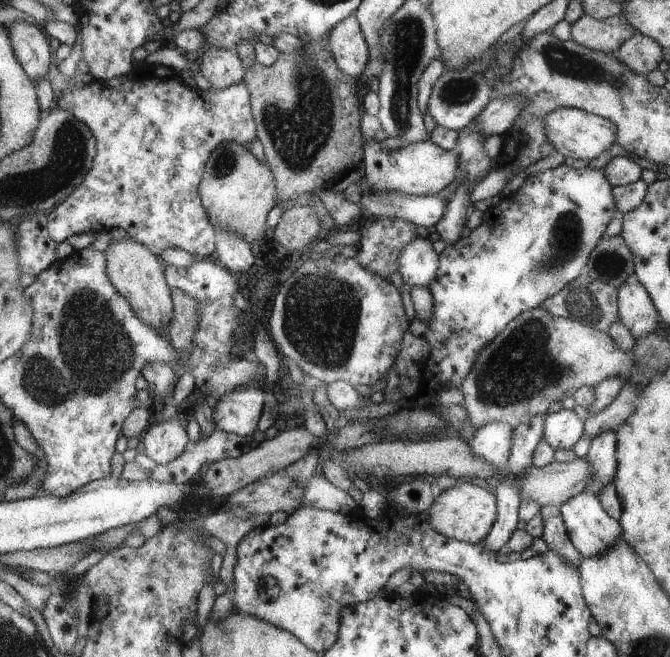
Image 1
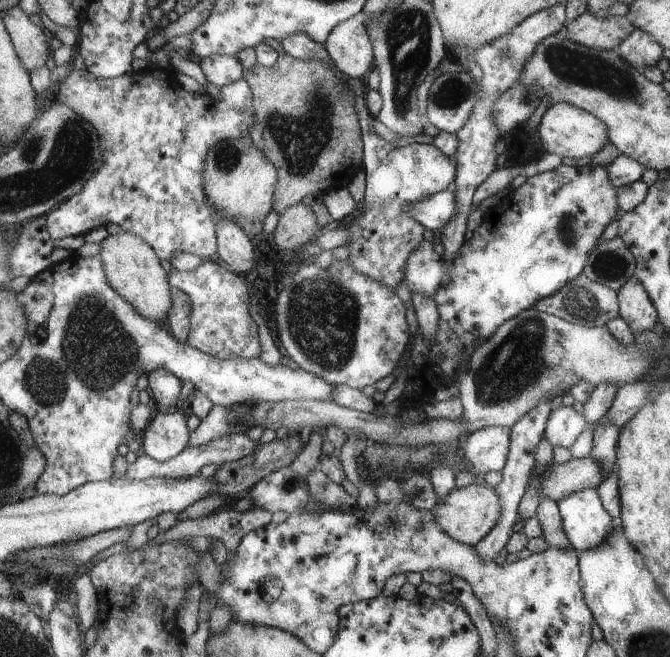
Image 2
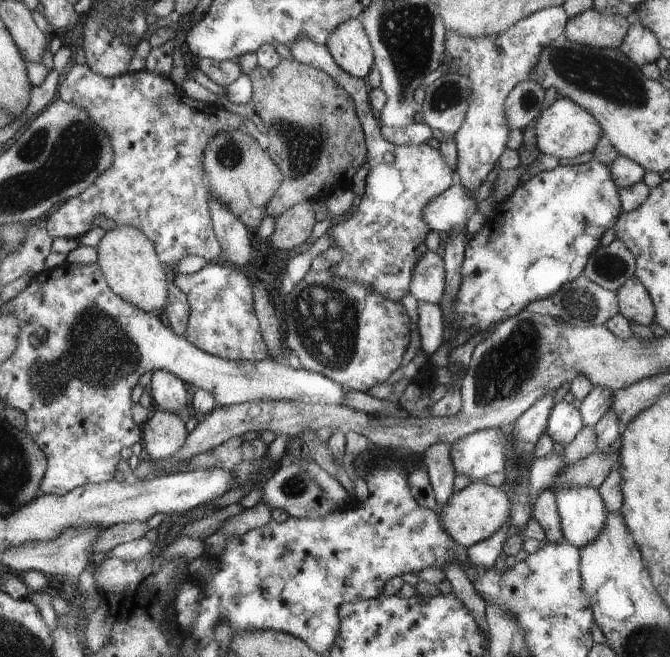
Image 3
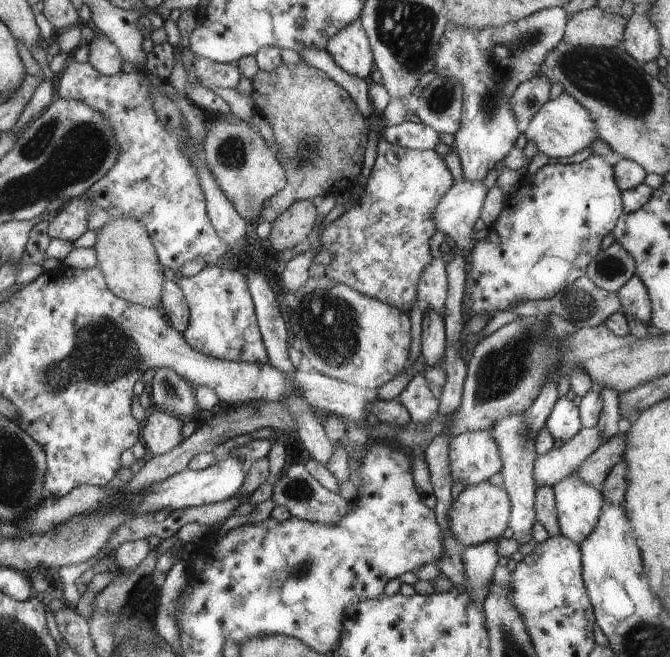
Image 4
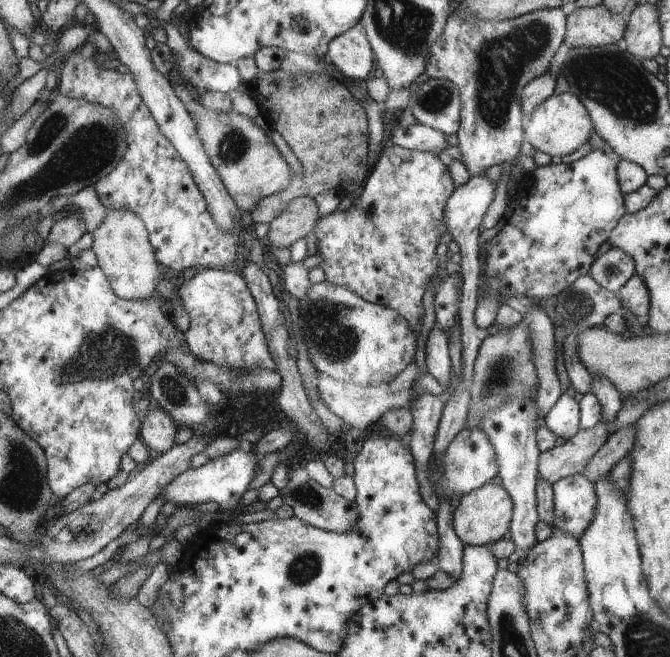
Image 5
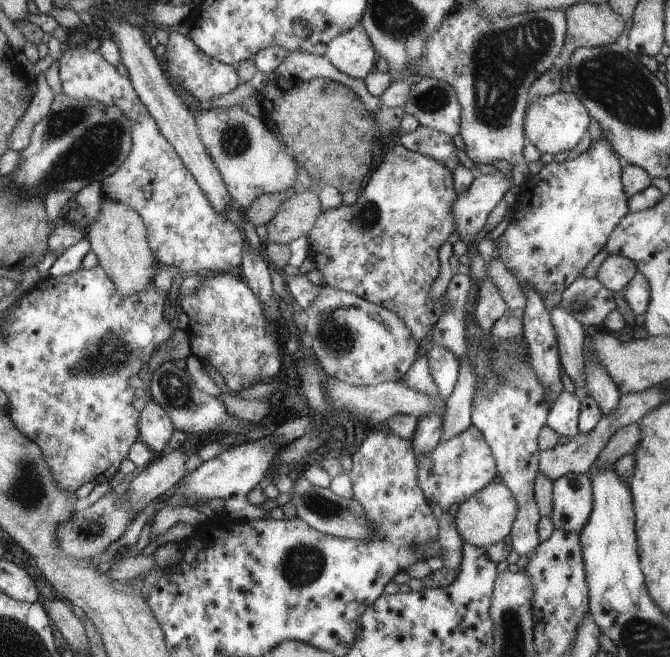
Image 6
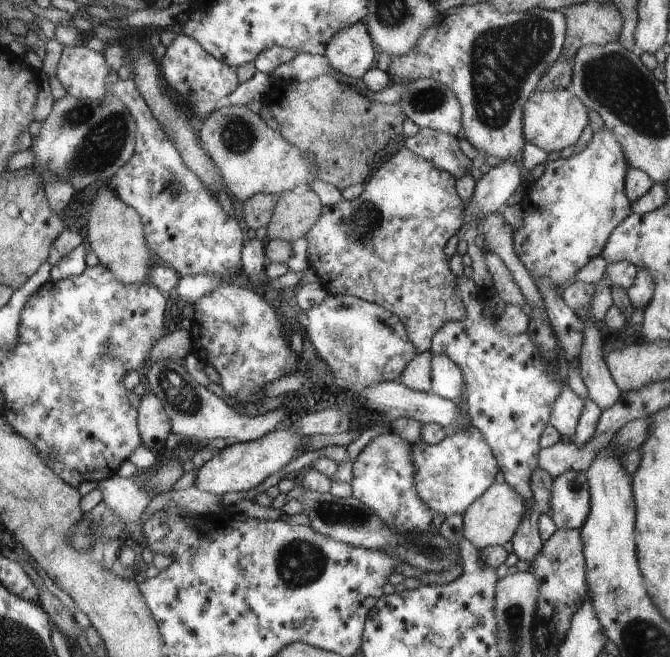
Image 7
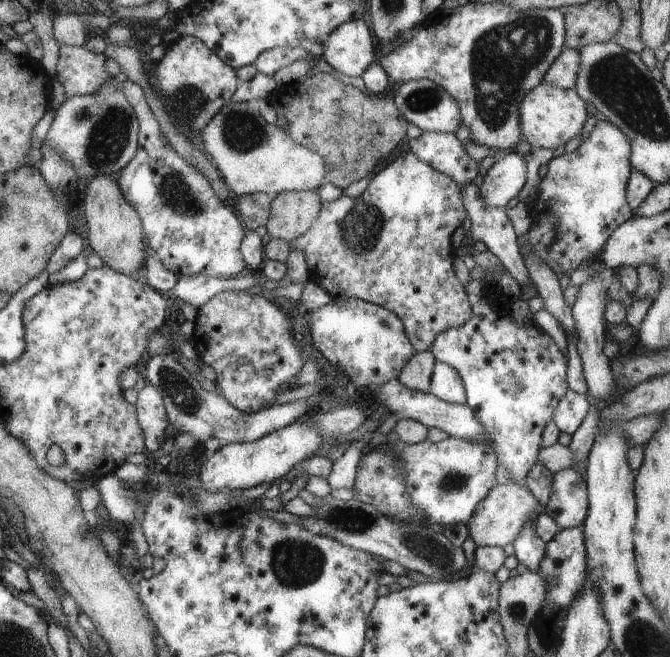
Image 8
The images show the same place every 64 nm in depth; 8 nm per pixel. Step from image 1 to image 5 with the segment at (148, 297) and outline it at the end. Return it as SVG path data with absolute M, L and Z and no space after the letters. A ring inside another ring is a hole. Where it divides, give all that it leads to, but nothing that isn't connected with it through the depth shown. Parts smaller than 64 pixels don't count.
M112 209L104 222L91 233L91 249L97 256L98 266L104 270L113 291L122 299L148 300L156 294L158 280L162 278L160 264L154 258L155 250L148 242L147 225L132 211Z

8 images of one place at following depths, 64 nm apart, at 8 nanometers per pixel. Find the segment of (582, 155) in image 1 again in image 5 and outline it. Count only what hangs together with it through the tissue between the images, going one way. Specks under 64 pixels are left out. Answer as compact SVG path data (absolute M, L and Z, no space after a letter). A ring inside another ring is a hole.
M568 92L555 94L546 99L533 110L526 125L526 141L530 142L535 150L554 156L568 156L576 152L584 142L588 142L592 134L592 122L588 116L588 109L577 96Z

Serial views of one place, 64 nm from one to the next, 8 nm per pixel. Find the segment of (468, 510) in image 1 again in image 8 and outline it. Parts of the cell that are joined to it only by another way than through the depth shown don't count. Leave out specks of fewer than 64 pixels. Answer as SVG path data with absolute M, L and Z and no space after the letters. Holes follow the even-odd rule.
M512 481L498 485L481 500L475 515L467 522L470 538L478 547L503 547L514 542L530 521L534 521L544 513L540 501L526 486Z

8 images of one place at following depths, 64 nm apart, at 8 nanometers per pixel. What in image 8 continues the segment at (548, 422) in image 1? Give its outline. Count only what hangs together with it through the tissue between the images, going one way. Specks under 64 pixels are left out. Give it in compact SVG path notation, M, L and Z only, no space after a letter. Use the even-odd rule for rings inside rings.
M570 389L566 396L558 403L553 421L560 432L573 435L581 426L590 408L590 400L582 394L576 394Z

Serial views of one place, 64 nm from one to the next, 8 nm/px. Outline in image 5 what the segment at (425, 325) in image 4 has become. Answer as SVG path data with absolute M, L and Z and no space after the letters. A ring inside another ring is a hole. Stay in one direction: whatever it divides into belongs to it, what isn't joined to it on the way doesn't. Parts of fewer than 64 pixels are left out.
M434 325L425 344L425 357L428 373L440 384L447 384L451 379L451 360L449 357L448 337L442 327Z

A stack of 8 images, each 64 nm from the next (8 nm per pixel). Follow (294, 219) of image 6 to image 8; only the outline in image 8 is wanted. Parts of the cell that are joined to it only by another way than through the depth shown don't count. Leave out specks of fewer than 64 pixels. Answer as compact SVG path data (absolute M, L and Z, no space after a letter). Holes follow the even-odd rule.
M290 191L270 200L267 238L289 243L306 234L321 214L323 202L316 191Z

